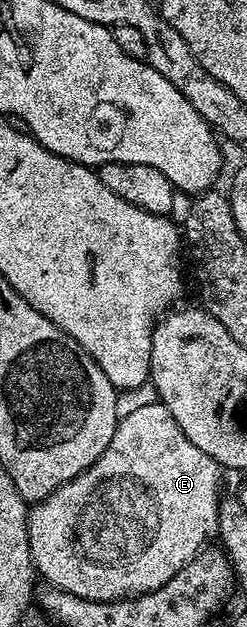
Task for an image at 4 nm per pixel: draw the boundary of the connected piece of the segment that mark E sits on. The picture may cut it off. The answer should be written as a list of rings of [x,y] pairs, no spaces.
[[[152,401],[143,403],[140,407],[135,407],[131,412],[124,414],[119,420],[117,429],[113,433],[113,441],[97,457],[97,461],[87,471],[81,472],[73,481],[61,485],[49,497],[45,497],[39,503],[34,504],[27,513],[27,537],[29,539],[29,549],[31,550],[31,560],[36,572],[40,576],[47,578],[46,582],[52,587],[60,587],[62,591],[73,593],[77,597],[92,599],[95,603],[112,603],[115,599],[126,599],[133,595],[148,595],[150,591],[161,589],[173,573],[177,573],[186,565],[194,555],[204,550],[208,542],[207,535],[214,536],[218,529],[218,501],[221,494],[219,488],[219,474],[221,468],[213,457],[201,453],[185,433],[181,433],[181,425],[173,421],[173,413],[164,403]]]

